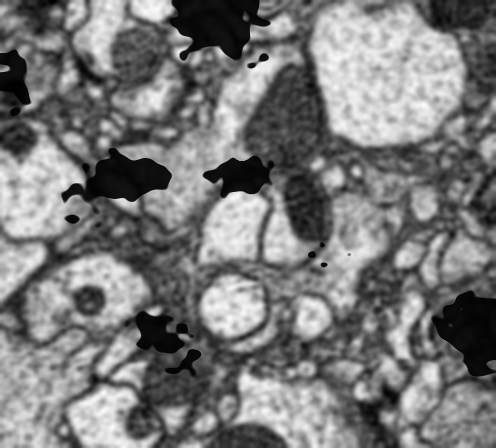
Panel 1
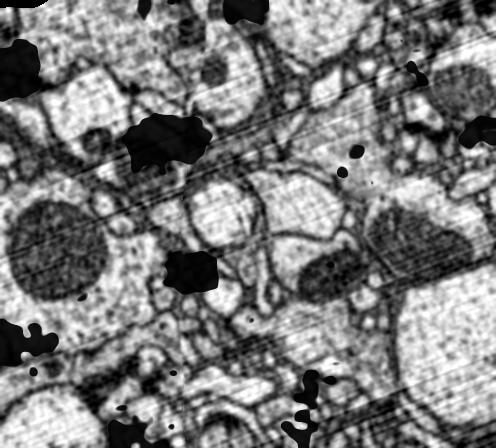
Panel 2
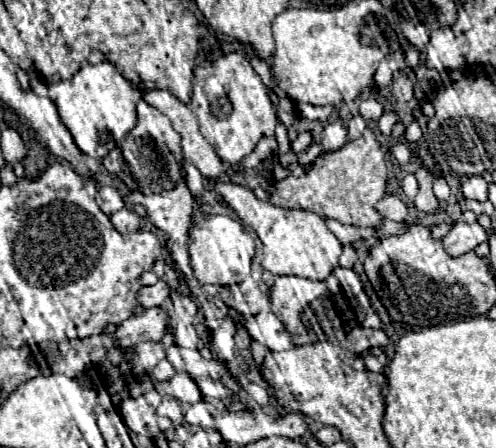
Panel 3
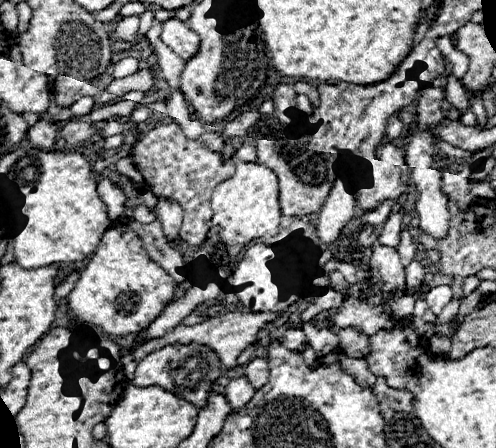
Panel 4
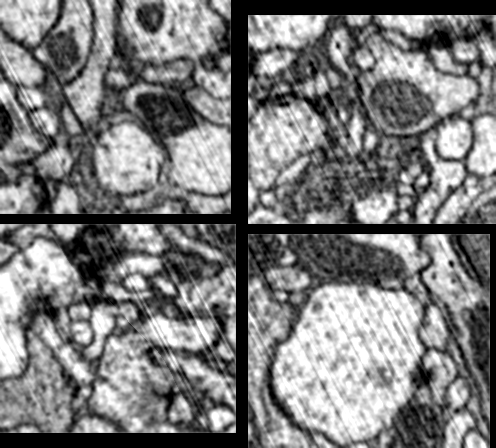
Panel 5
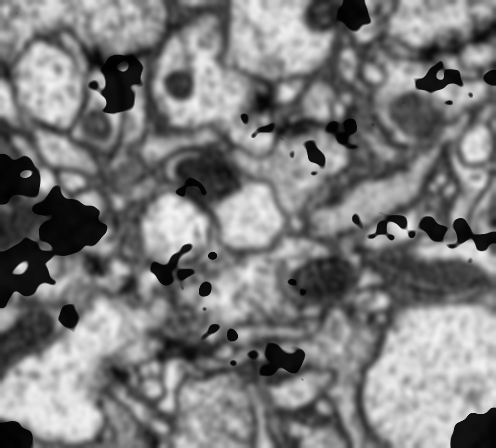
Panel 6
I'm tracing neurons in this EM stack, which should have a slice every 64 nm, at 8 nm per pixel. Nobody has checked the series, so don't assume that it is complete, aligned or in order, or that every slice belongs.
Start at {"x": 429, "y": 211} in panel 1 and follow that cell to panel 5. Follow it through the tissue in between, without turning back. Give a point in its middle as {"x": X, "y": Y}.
{"x": 223, "y": 351}

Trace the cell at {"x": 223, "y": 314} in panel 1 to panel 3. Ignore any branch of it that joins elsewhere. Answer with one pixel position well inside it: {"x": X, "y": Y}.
{"x": 222, "y": 253}

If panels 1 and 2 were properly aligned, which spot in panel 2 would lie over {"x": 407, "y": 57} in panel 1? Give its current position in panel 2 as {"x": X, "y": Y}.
{"x": 489, "y": 360}

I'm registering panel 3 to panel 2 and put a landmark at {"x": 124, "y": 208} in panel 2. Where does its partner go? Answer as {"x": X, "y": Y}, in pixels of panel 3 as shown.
{"x": 125, "y": 205}

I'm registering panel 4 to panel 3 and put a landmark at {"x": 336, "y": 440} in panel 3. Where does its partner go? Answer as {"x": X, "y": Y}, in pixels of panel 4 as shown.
{"x": 396, "y": 121}

